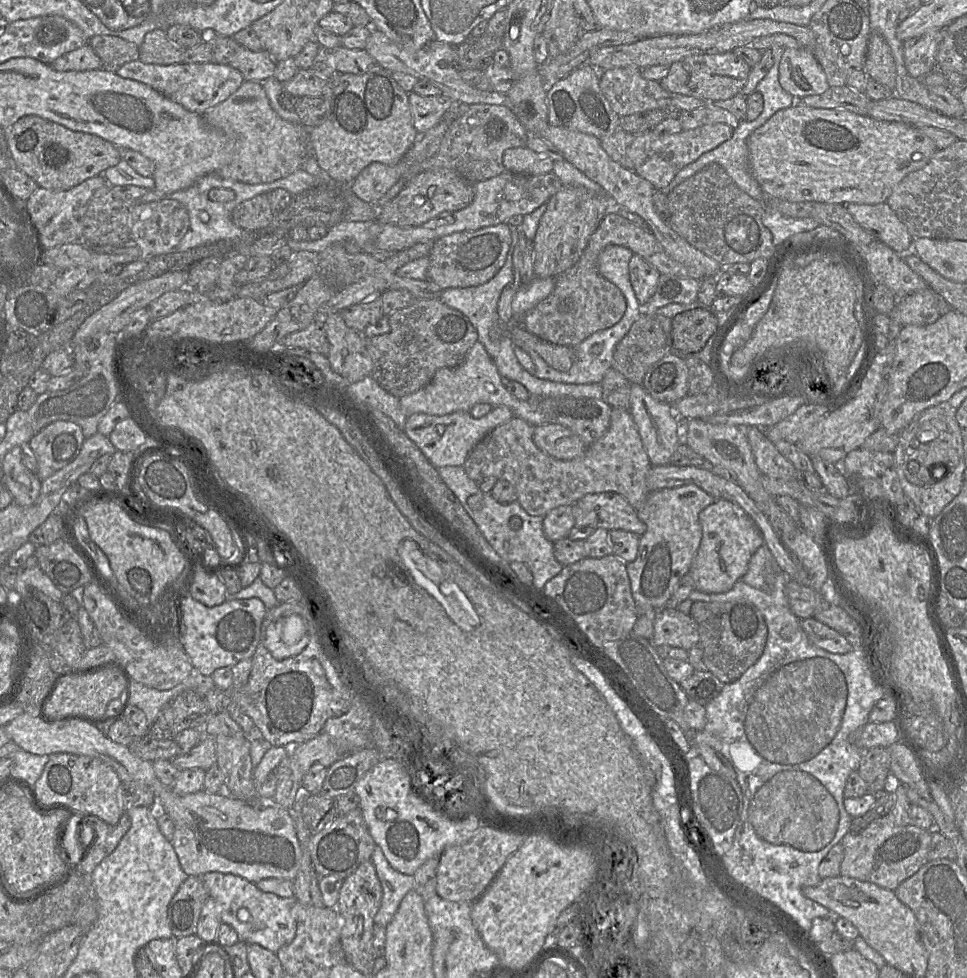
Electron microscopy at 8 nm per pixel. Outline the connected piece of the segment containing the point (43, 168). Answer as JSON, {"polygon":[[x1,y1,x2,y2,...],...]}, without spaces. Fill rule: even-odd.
{"polygon":[[36,115,20,118,10,128,4,128,15,166,31,177,40,188,68,190,87,179,117,165,121,156,118,148,99,136,70,130,63,125]]}

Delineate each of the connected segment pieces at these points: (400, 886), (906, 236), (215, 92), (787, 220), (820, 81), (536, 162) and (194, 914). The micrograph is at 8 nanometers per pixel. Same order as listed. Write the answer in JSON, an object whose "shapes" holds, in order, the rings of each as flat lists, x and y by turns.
{"shapes":[[[377,845,371,861,383,891,380,907,374,917,374,924,386,927,393,919,404,896,415,888,414,877,394,870]],[[887,202,879,204,846,204,848,212,863,228,897,253,909,249,914,237]],[[137,59,123,64,115,73,122,78,144,83,185,109,200,115,225,101,244,82,239,70,229,64,215,62,157,65,145,64]],[[765,196,765,208,763,206,762,223,771,232,773,245,777,248,777,250,780,250,787,244,791,243,788,240,790,237,792,237,798,233,811,231,820,225,818,222,816,222,815,220,810,219,810,218,791,218,791,217,781,214,778,211,773,210,772,208,769,207,768,204,766,204,766,196]],[[801,48,784,49,779,64,779,83,795,98,819,95,830,87,814,53]],[[528,147,507,149,503,154,505,170,516,174,541,175,550,173,553,161]],[[188,876,168,905,168,925,174,938,196,934,197,923,209,892,200,877]]]}

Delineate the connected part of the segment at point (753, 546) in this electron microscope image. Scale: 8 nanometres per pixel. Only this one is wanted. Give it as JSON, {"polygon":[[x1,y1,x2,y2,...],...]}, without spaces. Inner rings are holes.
{"polygon":[[716,499,699,514,702,539,690,567,694,590,709,594,728,592,745,575,752,555,764,545,763,536,750,516,737,504]]}

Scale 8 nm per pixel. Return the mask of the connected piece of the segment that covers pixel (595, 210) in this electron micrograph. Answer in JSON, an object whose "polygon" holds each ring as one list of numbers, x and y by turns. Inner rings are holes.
{"polygon":[[563,186,547,202,532,243,534,275,556,278,577,263,592,233,612,202,605,194,593,194,583,187]]}

